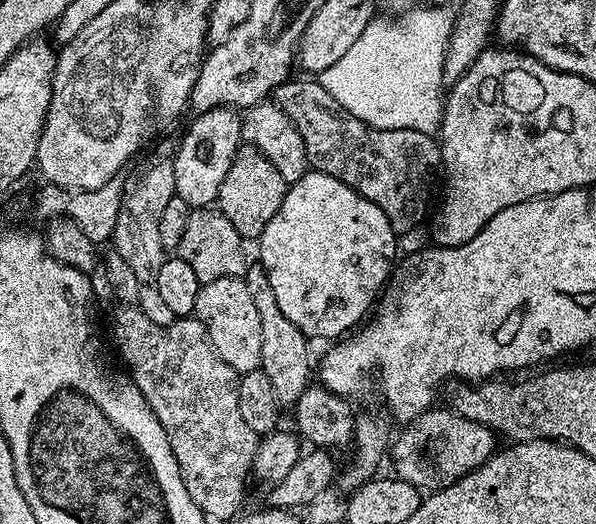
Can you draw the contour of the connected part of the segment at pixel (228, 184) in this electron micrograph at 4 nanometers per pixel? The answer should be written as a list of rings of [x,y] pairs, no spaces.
[[[241,145],[230,164],[230,172],[226,172],[226,180],[222,180],[218,209],[245,240],[256,240],[266,224],[270,224],[274,212],[278,212],[288,188],[289,183],[282,180],[282,172],[278,172],[256,148]]]

